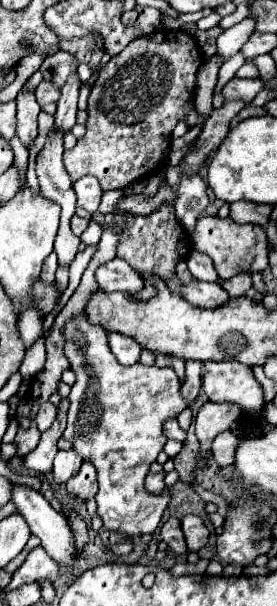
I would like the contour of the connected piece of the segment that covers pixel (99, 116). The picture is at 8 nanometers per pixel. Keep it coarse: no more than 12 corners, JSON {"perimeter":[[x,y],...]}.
{"perimeter":[[182,30],[100,68],[64,164],[102,190],[160,172],[202,54]]}

